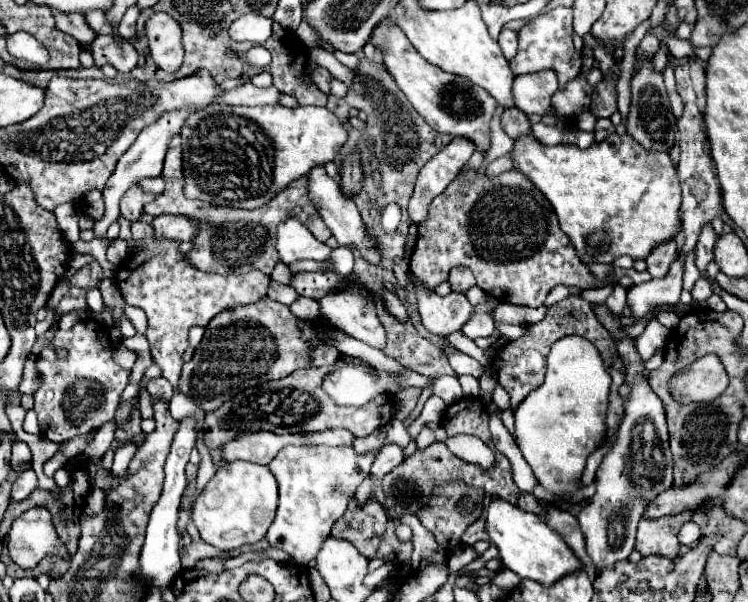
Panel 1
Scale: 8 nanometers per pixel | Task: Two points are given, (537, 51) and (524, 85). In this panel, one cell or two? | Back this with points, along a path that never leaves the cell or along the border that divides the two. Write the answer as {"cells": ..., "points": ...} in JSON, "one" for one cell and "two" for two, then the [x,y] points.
{"cells":"two","points":[[516,76],[538,73],[541,72],[542,69],[551,70],[552,72],[556,73],[556,76],[558,78],[558,90]]}

